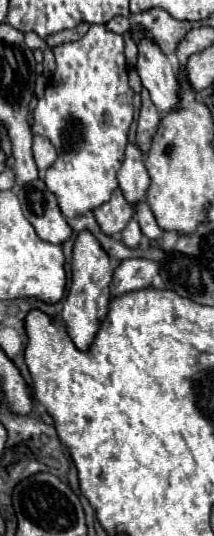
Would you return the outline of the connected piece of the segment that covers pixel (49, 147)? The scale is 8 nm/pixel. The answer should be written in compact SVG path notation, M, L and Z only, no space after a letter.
M35 136L33 138L33 156L35 156L35 162L37 162L37 168L39 168L39 174L43 178L45 170L55 162L55 148L53 144L45 138L45 136Z

